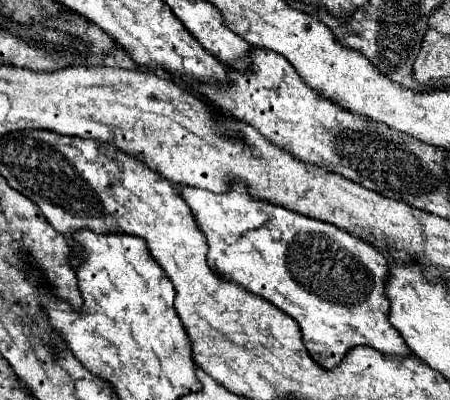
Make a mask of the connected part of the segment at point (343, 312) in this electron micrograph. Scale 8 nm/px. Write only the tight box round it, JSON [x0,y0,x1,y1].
[179,181,411,369]

